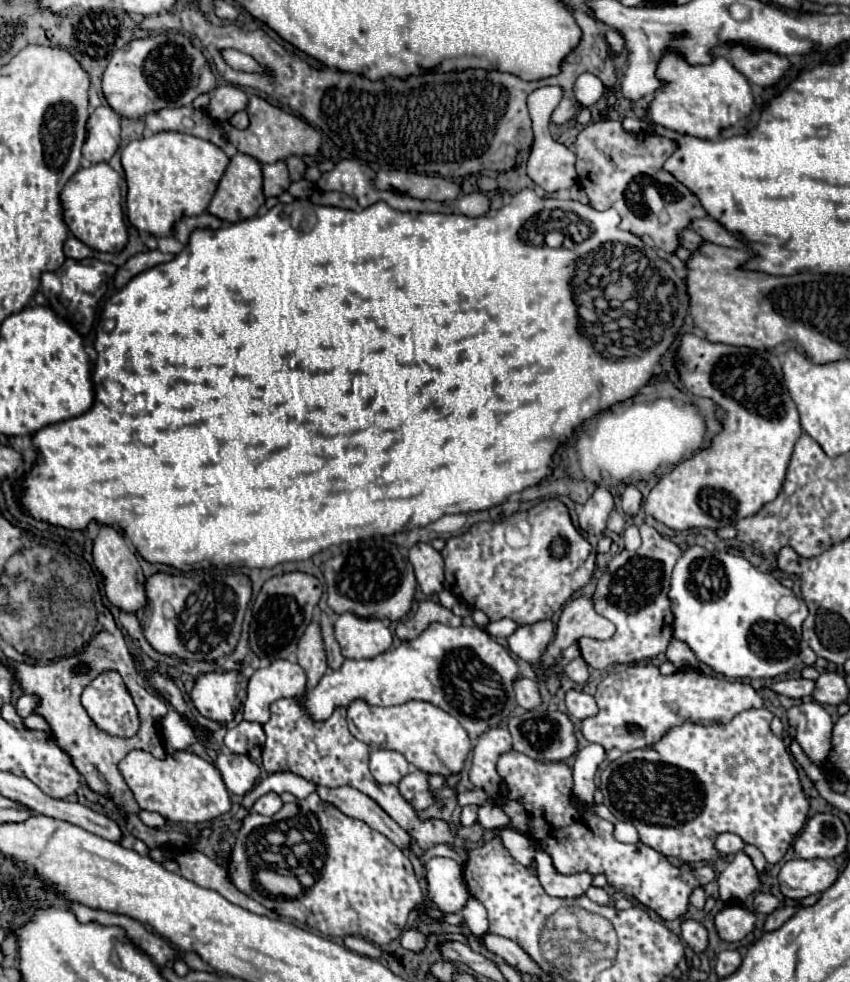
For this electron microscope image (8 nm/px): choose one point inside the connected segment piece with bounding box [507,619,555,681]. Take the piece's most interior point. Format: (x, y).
(529, 642)

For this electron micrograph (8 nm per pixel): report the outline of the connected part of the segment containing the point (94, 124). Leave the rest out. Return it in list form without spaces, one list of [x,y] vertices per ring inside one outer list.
[[[97,107],[87,121],[87,139],[83,145],[83,157],[91,163],[109,161],[119,149],[121,117],[109,107]]]

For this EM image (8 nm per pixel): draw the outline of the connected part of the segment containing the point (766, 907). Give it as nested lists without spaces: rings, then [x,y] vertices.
[[[757,893],[753,905],[757,911],[763,911],[765,915],[773,913],[773,909],[781,909],[781,901],[771,893]]]

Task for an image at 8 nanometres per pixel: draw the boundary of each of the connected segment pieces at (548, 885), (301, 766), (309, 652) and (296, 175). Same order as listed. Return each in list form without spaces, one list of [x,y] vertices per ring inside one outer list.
[[[537,849],[537,873],[543,889],[551,897],[561,897],[561,899],[577,899],[587,893],[593,875],[589,873],[577,873],[577,875],[559,875],[551,863],[551,857]]]
[[[297,697],[293,699],[279,699],[271,705],[271,719],[267,725],[263,725],[267,743],[263,751],[263,767],[269,773],[275,771],[291,771],[295,775],[305,777],[307,781],[313,781],[315,785],[323,787],[341,787],[349,785],[353,789],[359,789],[405,831],[413,833],[415,839],[423,849],[429,849],[437,843],[453,843],[453,835],[449,831],[449,825],[439,819],[431,821],[419,821],[419,815],[411,809],[411,805],[401,797],[397,787],[381,787],[369,769],[369,747],[355,739],[347,729],[345,709],[339,707],[331,715],[331,719],[323,723],[315,723],[309,719],[309,715],[299,707]]]
[[[313,621],[305,629],[305,633],[303,633],[301,641],[299,641],[297,659],[299,659],[299,665],[303,667],[303,671],[307,675],[307,687],[315,687],[319,683],[319,679],[329,669],[323,639],[321,639],[321,629],[319,629],[317,621]]]
[[[289,157],[287,161],[285,161],[289,175],[291,175],[291,181],[299,181],[299,179],[303,179],[303,175],[305,175],[305,163],[299,159],[299,157]]]

